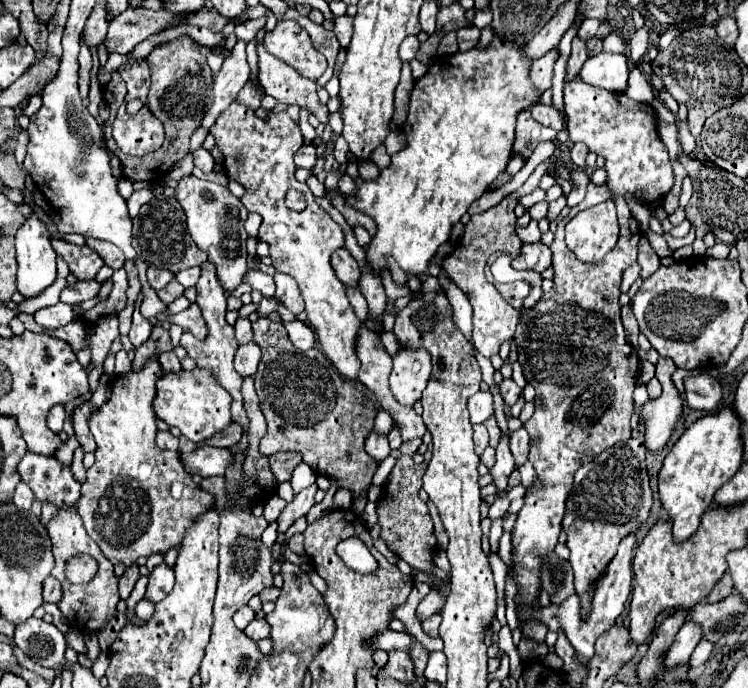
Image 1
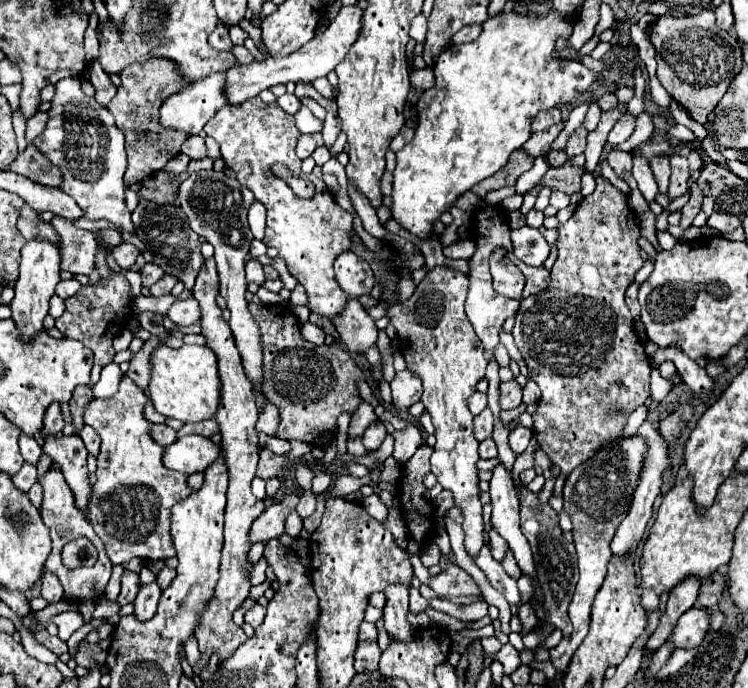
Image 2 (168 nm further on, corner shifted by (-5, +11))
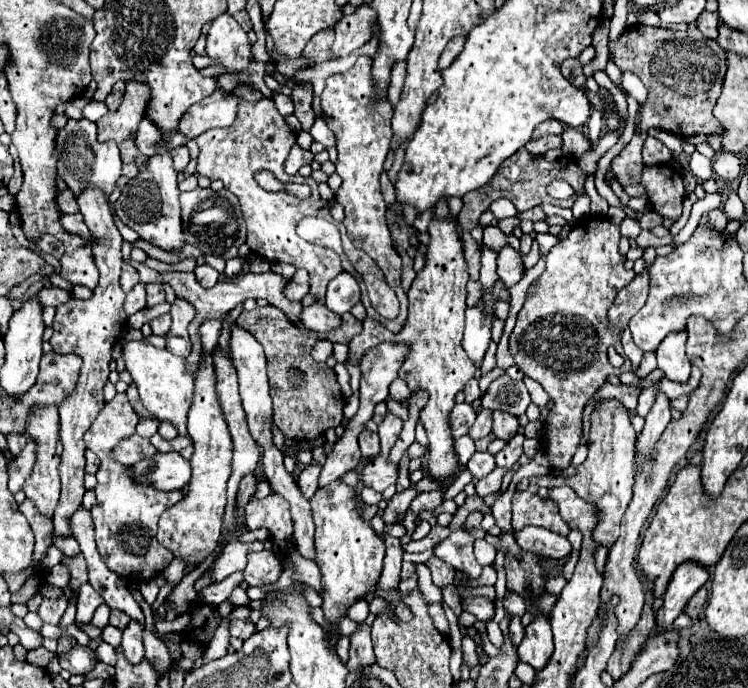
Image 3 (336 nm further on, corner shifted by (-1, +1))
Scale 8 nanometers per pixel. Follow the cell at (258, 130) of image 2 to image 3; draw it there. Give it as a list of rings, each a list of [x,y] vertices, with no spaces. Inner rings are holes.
[[[263,98],[259,102],[241,102],[237,120],[229,128],[217,128],[201,134],[197,140],[197,146],[201,150],[197,160],[199,174],[211,178],[211,180],[223,180],[225,188],[231,190],[239,202],[243,216],[247,220],[247,246],[257,256],[269,260],[269,262],[285,262],[295,268],[303,268],[309,272],[309,294],[315,296],[317,302],[323,302],[325,290],[329,280],[333,280],[343,268],[339,256],[323,246],[315,246],[301,236],[297,236],[295,226],[305,216],[319,216],[325,220],[333,220],[329,214],[329,204],[321,200],[318,183],[311,177],[304,178],[299,174],[288,175],[283,170],[285,158],[289,156],[289,150],[293,144],[297,144],[297,134],[285,124],[283,116],[275,108],[273,100]],[[257,170],[271,170],[279,180],[284,183],[309,184],[313,194],[309,200],[297,200],[291,194],[285,192],[265,192],[257,182],[253,180],[253,174]]]

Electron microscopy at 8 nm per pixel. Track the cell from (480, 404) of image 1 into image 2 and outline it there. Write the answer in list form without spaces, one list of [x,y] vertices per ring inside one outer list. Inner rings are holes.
[[[475,392],[473,396],[469,396],[469,398],[467,398],[467,406],[469,406],[471,414],[473,414],[473,416],[477,416],[477,414],[487,406],[487,396],[485,396],[483,392]]]

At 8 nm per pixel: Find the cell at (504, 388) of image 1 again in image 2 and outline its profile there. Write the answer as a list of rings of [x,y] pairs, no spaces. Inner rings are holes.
[[[511,380],[511,382],[503,382],[501,386],[499,386],[499,406],[501,406],[501,410],[513,410],[513,408],[517,408],[519,404],[521,404],[521,388],[517,386],[517,382],[515,380]]]

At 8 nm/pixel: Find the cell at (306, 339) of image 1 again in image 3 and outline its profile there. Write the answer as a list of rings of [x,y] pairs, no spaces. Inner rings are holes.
[[[317,340],[317,344],[311,348],[311,356],[317,362],[325,362],[331,352],[333,352],[333,344],[329,340]]]

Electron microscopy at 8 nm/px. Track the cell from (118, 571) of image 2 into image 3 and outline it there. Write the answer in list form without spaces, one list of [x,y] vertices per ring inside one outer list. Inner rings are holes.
[[[105,603],[101,604],[94,612],[91,623],[100,629],[103,629],[108,625],[110,612],[111,609]]]

